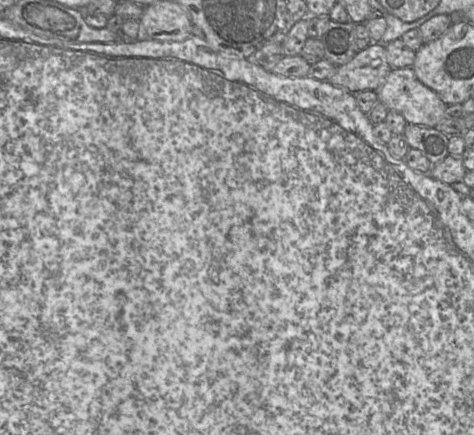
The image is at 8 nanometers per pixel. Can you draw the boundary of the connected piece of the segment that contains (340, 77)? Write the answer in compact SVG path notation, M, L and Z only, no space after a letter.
M371 43L347 63L338 66L336 73L326 81L349 92L377 91L392 68L387 61L386 44Z

